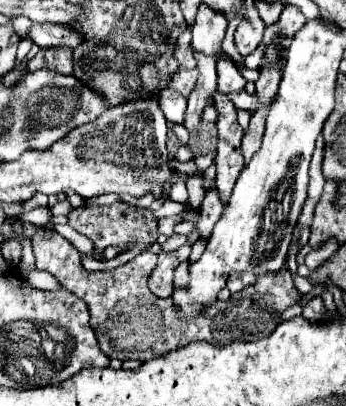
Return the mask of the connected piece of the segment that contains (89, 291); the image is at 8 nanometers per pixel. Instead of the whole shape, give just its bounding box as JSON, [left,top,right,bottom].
[31,231,301,361]

